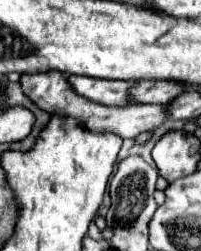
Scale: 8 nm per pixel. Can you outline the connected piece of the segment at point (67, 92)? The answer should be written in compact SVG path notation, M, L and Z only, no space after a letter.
M60 71L20 75L20 85L22 85L22 91L30 97L30 101L34 101L34 105L40 107L42 111L48 111L50 115L70 115L72 119L78 119L78 123L82 121L84 127L90 127L90 131L114 131L122 139L134 139L134 135L160 127L166 121L166 105L106 107L78 95Z

